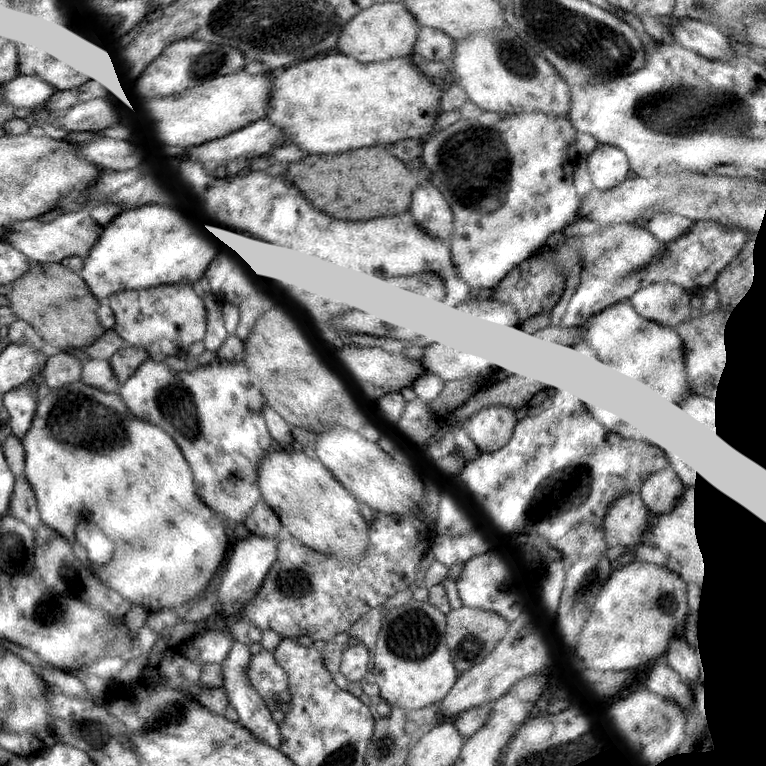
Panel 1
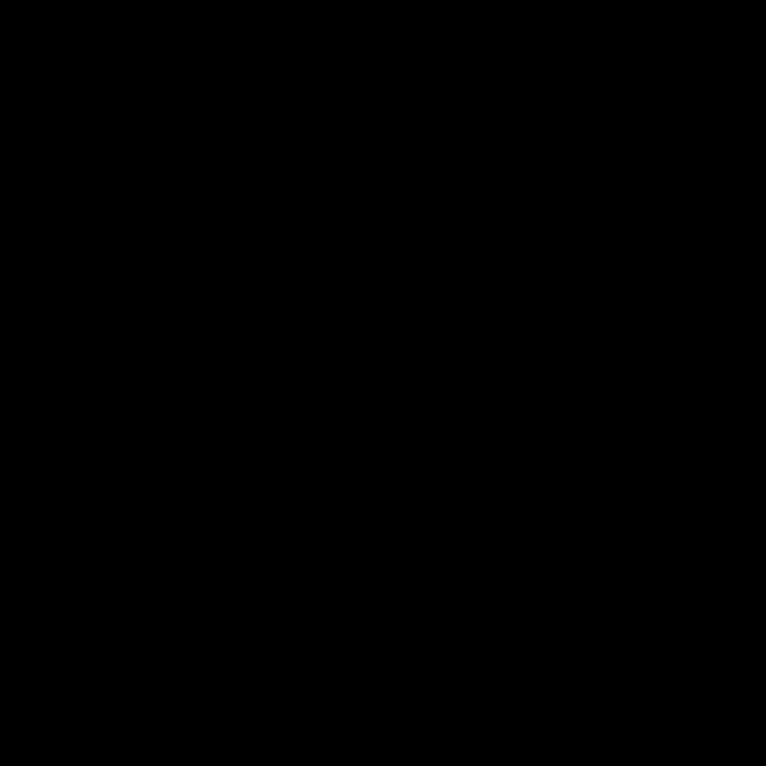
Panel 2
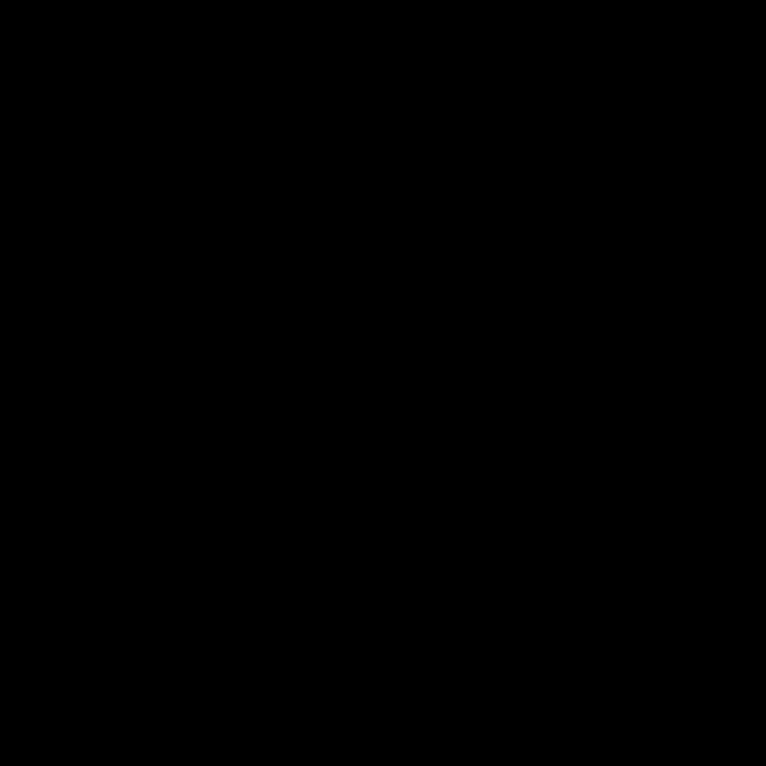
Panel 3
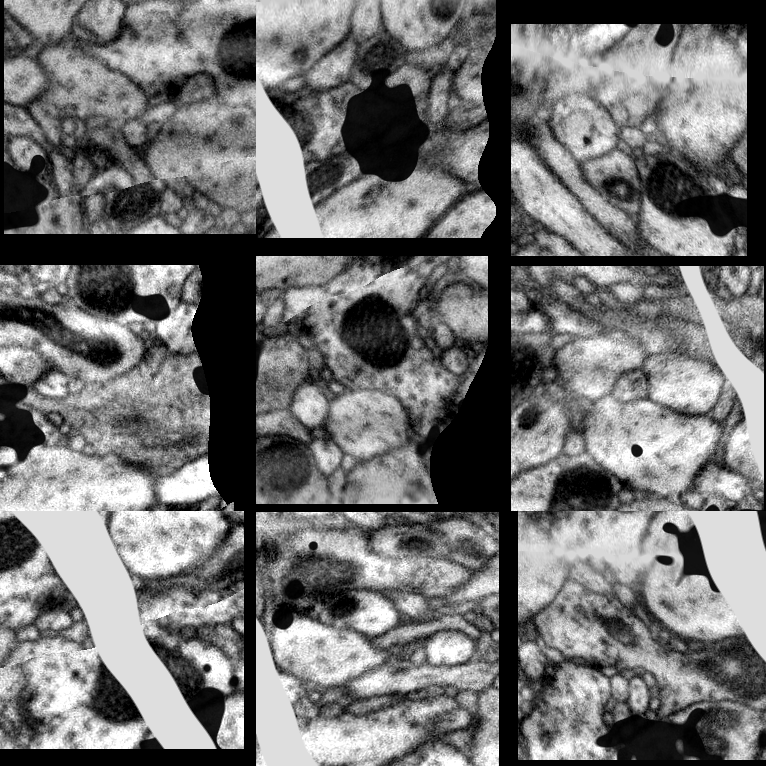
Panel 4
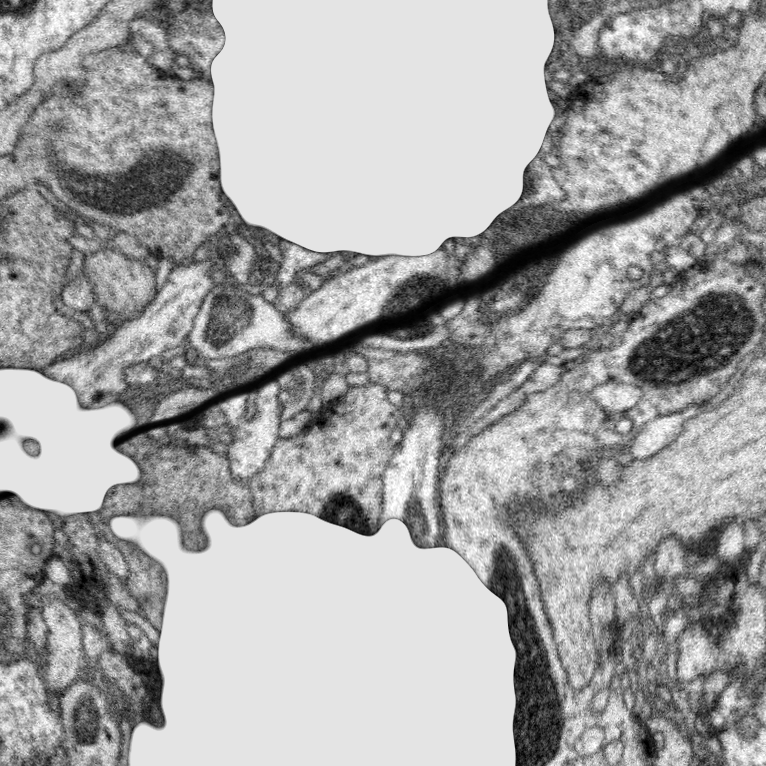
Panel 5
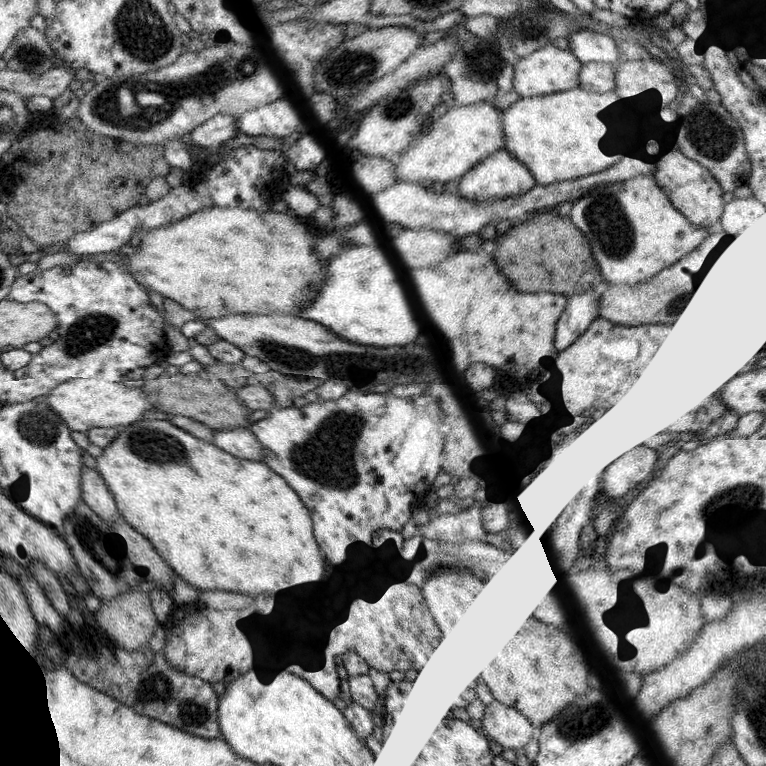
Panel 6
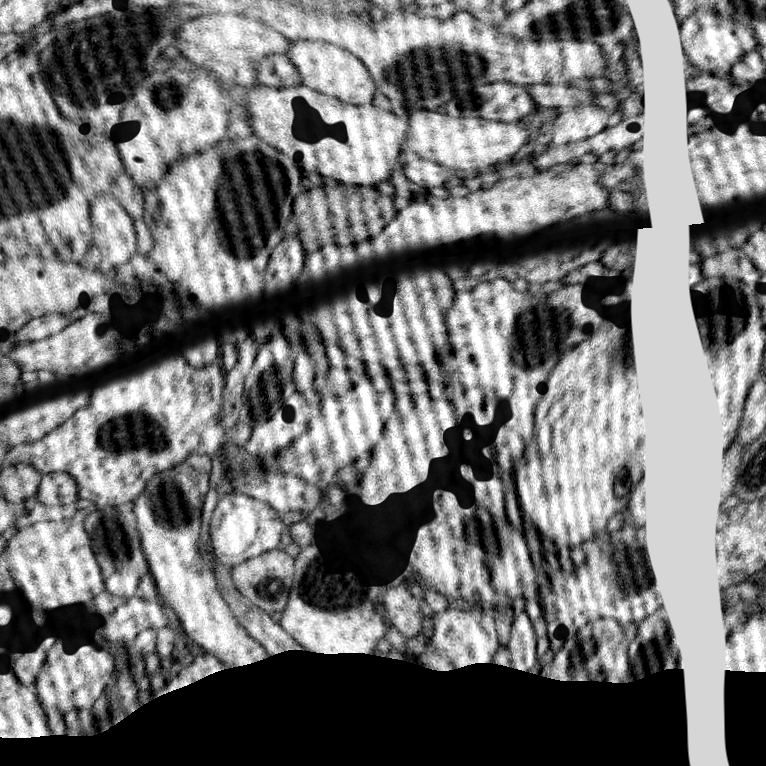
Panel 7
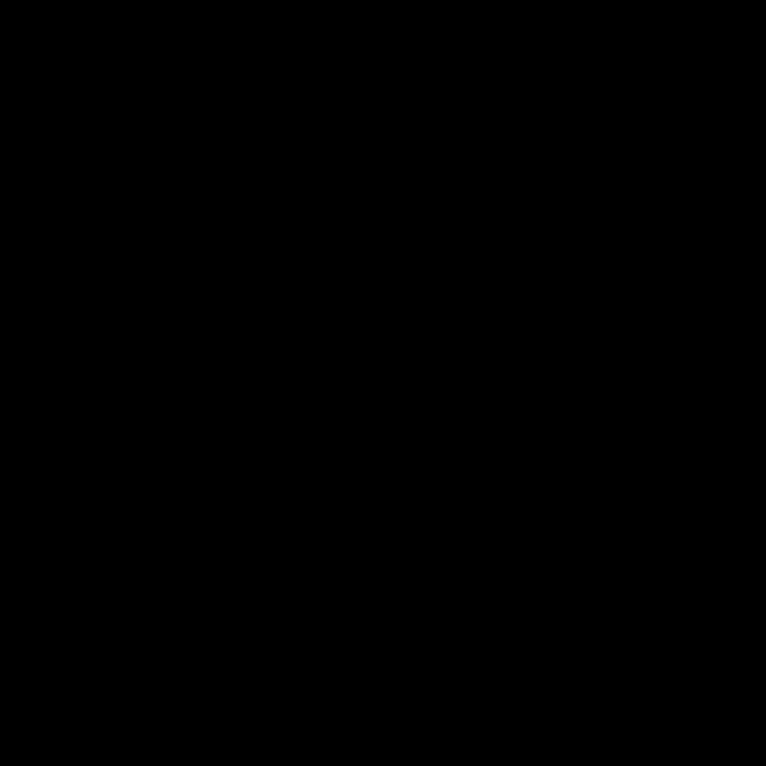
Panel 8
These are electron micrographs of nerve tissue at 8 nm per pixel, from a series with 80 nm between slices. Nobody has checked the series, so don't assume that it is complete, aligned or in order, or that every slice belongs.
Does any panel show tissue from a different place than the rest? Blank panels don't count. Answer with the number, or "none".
5

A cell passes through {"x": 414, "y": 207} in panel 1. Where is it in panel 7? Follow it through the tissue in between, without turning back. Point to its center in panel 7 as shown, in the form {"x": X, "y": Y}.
{"x": 284, "y": 272}

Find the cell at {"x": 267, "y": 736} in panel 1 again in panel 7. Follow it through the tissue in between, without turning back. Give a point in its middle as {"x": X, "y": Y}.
{"x": 524, "y": 640}

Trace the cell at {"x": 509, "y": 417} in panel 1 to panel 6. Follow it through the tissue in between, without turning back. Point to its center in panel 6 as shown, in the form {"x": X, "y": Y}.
{"x": 632, "y": 466}

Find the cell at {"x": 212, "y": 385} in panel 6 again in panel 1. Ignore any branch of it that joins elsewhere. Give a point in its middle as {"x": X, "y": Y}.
{"x": 49, "y": 297}

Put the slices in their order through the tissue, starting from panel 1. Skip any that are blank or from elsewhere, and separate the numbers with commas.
1, 7, 4, 6

